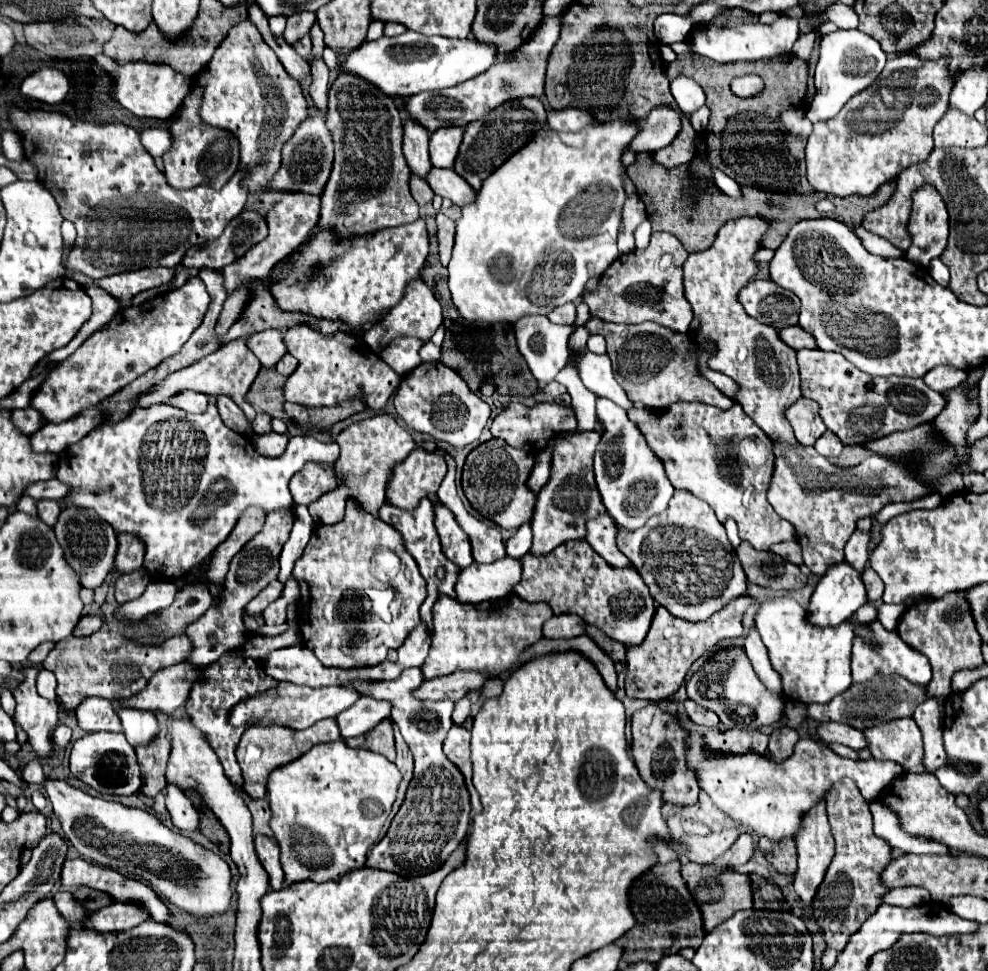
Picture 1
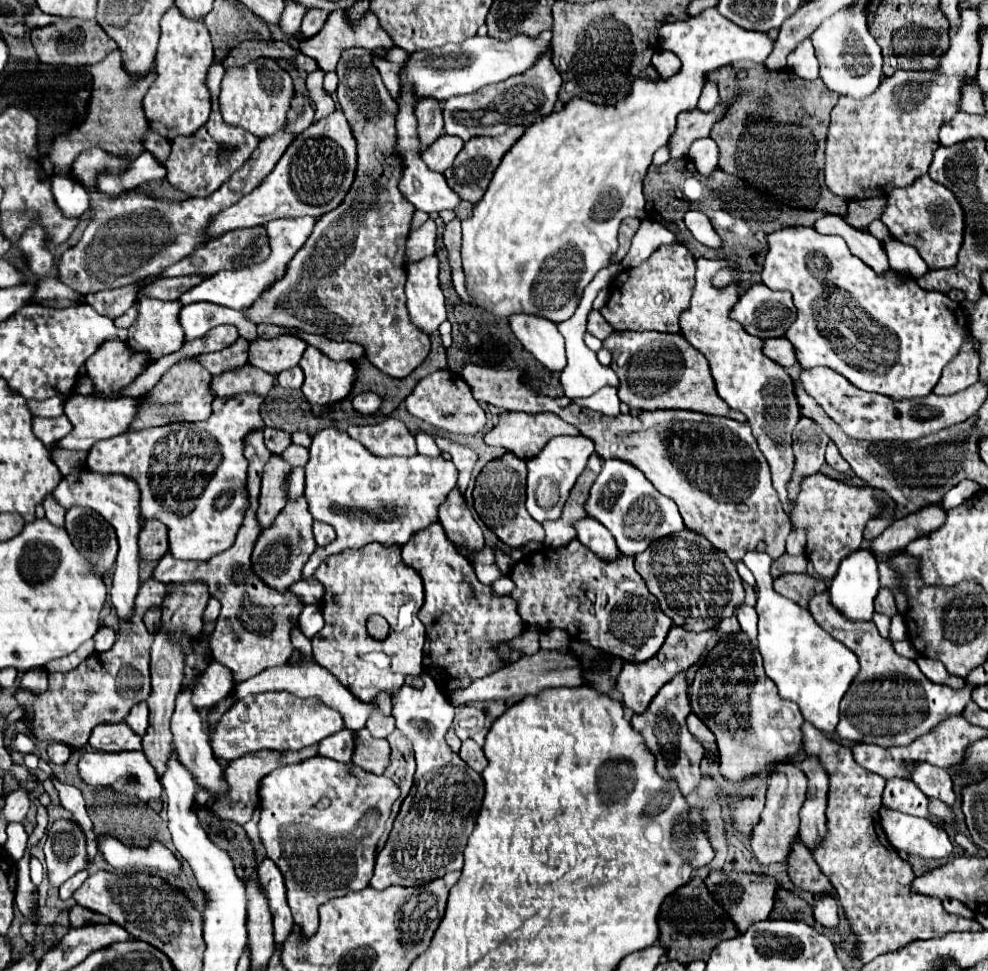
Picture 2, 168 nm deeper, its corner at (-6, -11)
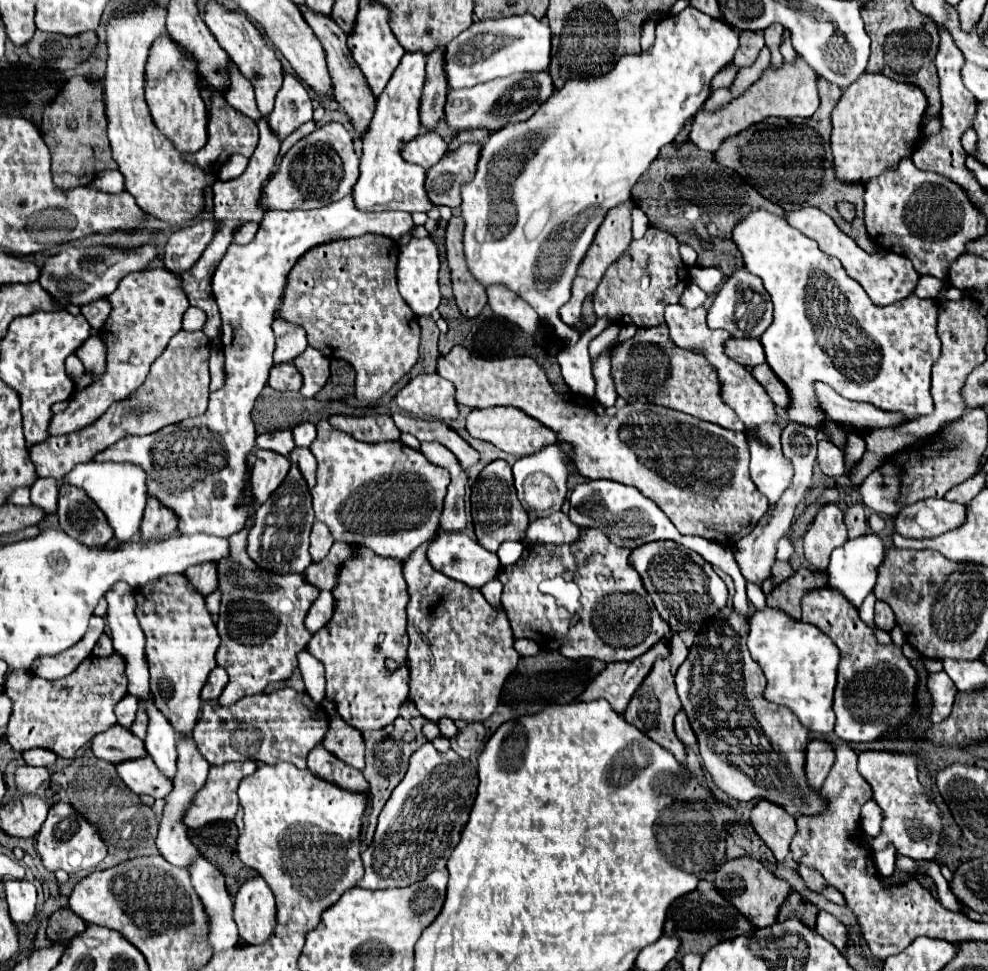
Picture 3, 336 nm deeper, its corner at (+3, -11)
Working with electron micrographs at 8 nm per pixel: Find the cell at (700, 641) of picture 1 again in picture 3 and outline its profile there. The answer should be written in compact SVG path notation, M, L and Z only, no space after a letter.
M668 639L654 645L648 653L644 653L644 657L636 657L636 661L608 663L606 669L580 695L580 701L606 699L612 709L622 715L632 699L632 693L636 693L638 685L644 681L644 677L648 677L658 657L668 657Z

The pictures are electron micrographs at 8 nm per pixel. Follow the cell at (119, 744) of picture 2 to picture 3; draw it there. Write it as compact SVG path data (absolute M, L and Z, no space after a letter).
M114 725L108 731L92 737L90 749L98 759L120 763L126 759L138 759L146 755L144 743L122 725Z

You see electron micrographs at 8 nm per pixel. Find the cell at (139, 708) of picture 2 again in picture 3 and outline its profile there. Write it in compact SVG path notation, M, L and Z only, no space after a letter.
M126 695L118 705L116 705L116 717L118 717L118 723L126 729L132 727L132 721L136 717L136 709L138 709L138 699L132 697L132 695Z

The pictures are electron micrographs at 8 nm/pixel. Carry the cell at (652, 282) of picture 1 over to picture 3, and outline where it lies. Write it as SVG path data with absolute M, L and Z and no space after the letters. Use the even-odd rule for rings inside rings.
M650 227L646 235L630 243L630 249L608 267L604 279L594 291L594 311L596 317L606 317L616 325L636 325L636 327L658 327L664 323L664 307L668 303L678 303L686 289L688 269L678 255L678 241L674 235ZM642 273L650 277L650 287L642 289Z

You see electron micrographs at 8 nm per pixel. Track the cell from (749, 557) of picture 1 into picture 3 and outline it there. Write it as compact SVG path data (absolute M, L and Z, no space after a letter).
M802 567L792 577L788 577L788 581L776 585L776 589L766 597L766 605L782 609L790 617L800 619L800 599L814 589L826 587L826 581L828 581L826 573L818 573L808 567Z

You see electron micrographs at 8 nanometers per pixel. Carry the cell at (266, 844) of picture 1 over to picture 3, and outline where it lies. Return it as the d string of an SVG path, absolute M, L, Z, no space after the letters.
M258 875L248 879L234 897L234 919L250 945L262 945L276 927L276 901L268 883Z

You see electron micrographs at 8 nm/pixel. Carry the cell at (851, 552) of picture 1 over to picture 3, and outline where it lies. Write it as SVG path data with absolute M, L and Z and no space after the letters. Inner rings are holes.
M924 499L904 507L894 519L894 531L908 539L924 539L942 535L948 529L964 523L964 505L950 503L946 499ZM906 515L914 515L912 527L904 523Z

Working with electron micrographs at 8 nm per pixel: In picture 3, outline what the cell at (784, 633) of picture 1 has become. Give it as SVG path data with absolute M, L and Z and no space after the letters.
M772 607L754 611L754 615L748 619L748 625L748 649L768 681L764 697L770 703L788 707L812 733L832 733L836 719L832 709L832 697L840 665L838 647L818 627L796 621L788 617L788 613L780 613L780 609Z

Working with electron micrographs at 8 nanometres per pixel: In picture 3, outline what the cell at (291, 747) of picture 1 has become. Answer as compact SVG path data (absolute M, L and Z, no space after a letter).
M258 761L224 763L220 767L210 767L206 785L196 795L192 807L184 817L184 823L190 829L198 829L212 821L232 821L240 807L236 789L244 777L256 771L256 767Z

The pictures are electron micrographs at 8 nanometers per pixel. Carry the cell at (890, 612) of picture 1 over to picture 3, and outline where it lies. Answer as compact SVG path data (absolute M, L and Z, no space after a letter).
M868 533L868 535L862 535L858 539L846 541L846 545L832 551L830 565L826 569L828 587L842 593L854 607L860 607L864 603L866 595L872 593L872 589L874 589L876 575L878 575L878 565L882 563L882 559L884 559L884 545L876 535Z

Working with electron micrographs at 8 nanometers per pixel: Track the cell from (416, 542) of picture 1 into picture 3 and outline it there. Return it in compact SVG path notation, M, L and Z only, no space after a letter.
M426 541L404 561L404 579L408 583L408 663L410 663L410 697L416 703L420 715L428 719L488 719L500 699L504 681L518 665L518 651L514 649L514 635L504 609L496 609L484 601L480 589L472 589L460 581L444 577L444 573L432 569L426 551L432 541Z

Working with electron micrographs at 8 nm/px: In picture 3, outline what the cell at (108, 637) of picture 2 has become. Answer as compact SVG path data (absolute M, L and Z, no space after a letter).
M104 633L104 637L100 637L100 641L96 643L96 649L92 651L96 657L108 657L112 653L112 639Z

